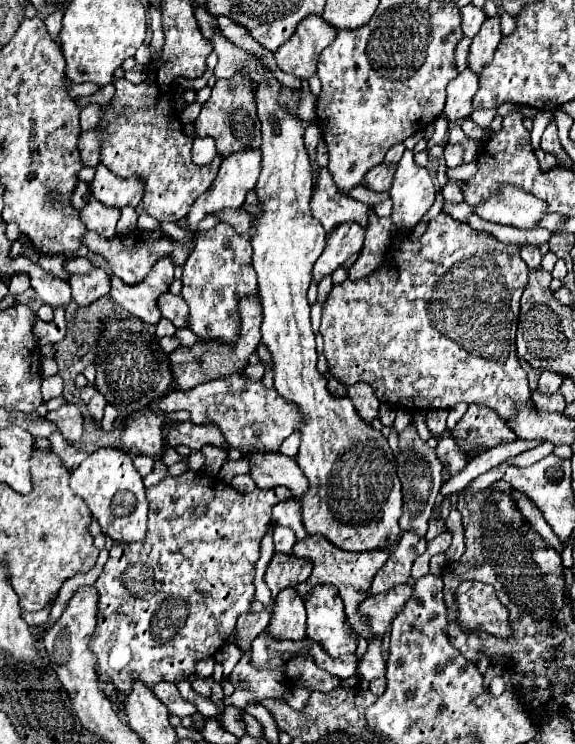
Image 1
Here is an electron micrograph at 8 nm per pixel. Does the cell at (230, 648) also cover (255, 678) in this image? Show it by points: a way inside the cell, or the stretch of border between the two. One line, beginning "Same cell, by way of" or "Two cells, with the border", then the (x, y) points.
Two cells, with the border (229, 681), (234, 668), (236, 667), (237, 663), (240, 661), (242, 657), (242, 652)

